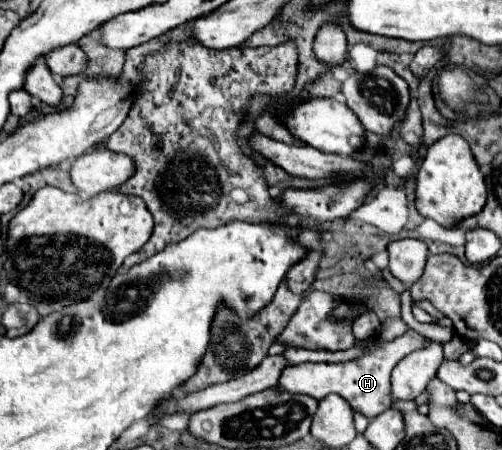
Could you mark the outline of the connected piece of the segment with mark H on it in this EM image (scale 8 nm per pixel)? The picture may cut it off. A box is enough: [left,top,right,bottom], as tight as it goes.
[277,330,423,418]

